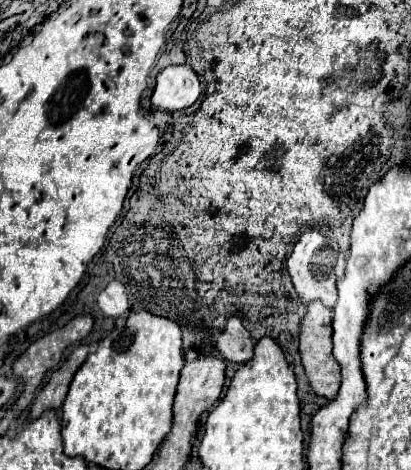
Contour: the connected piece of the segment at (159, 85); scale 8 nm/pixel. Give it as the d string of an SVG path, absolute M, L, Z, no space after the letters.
M169 65L159 71L151 95L153 109L175 113L191 107L201 95L201 85L189 65Z

